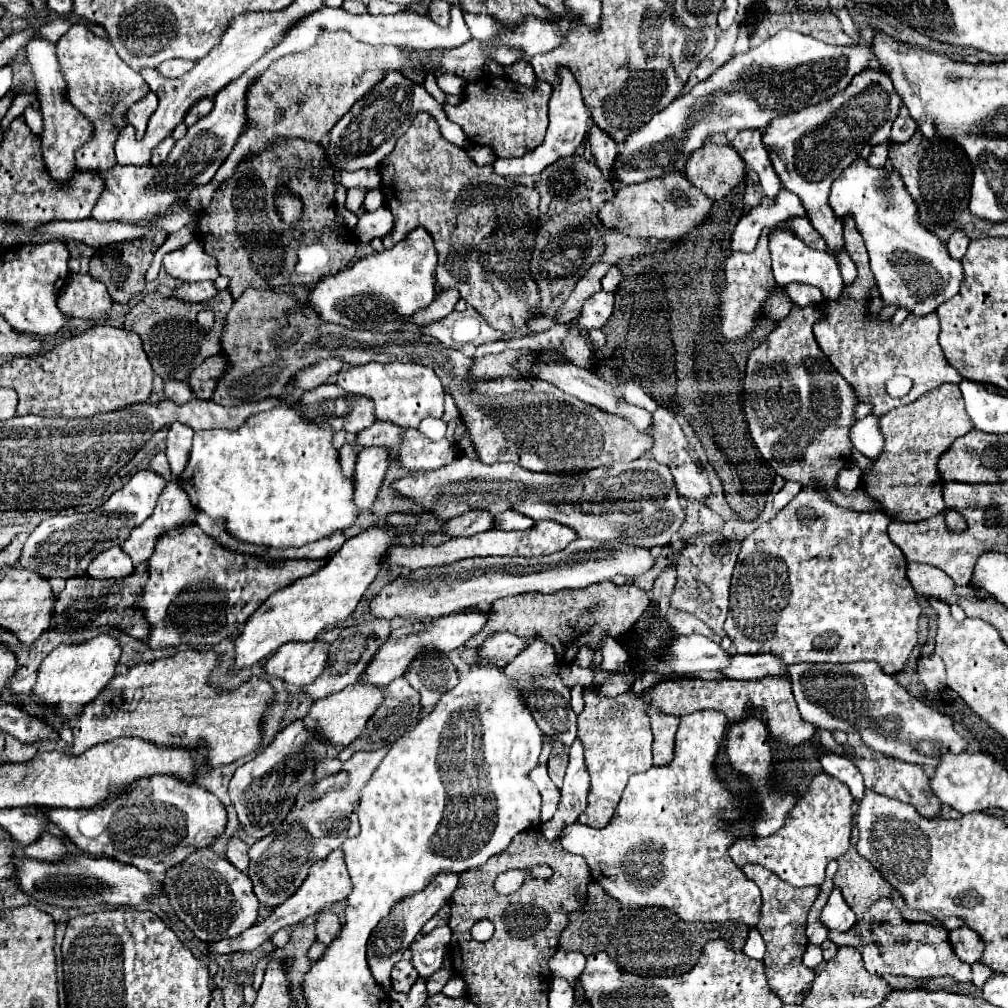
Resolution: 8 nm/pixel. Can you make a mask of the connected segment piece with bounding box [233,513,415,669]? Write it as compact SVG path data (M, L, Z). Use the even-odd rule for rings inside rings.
M391 513L387 519L393 527L371 527L347 539L343 547L327 561L327 565L321 567L321 571L309 577L301 577L297 579L297 583L277 591L277 595L271 595L249 617L249 623L245 623L239 637L235 639L233 667L249 667L261 659L267 659L271 653L275 653L281 645L289 641L313 641L323 629L343 623L355 611L365 589L381 571L383 553L393 545L395 533L403 531L405 527L415 527L415 515Z

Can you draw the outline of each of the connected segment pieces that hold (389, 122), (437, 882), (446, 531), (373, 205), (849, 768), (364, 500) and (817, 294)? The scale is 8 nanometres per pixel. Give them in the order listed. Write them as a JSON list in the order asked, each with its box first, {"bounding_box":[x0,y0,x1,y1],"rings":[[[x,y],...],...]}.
[{"bounding_box":[325,71,469,171],"rings":[[[389,71],[389,75],[385,75],[385,79],[381,83],[377,83],[377,87],[373,87],[367,95],[363,95],[351,107],[351,111],[331,129],[331,133],[329,133],[331,143],[325,149],[327,161],[331,163],[333,169],[355,171],[355,169],[379,167],[381,161],[393,151],[397,137],[401,137],[409,129],[409,123],[413,123],[417,111],[427,111],[429,115],[433,115],[441,127],[441,135],[449,143],[453,143],[461,149],[467,147],[467,143],[469,143],[467,135],[461,131],[461,127],[457,127],[453,121],[447,119],[443,105],[437,103],[433,99],[433,95],[429,95],[425,91],[423,85],[413,83],[399,71]]]},{"bounding_box":[367,875,459,993],"rings":[[[437,875],[421,893],[413,895],[413,897],[407,897],[405,901],[401,901],[399,905],[393,907],[393,911],[389,913],[389,917],[385,921],[381,921],[377,925],[377,929],[373,931],[373,935],[369,937],[369,945],[367,945],[367,963],[369,963],[369,969],[373,973],[373,977],[377,979],[377,985],[389,993],[391,987],[389,987],[389,975],[391,975],[391,969],[397,961],[401,961],[405,949],[415,941],[417,933],[421,931],[421,927],[449,901],[453,889],[457,887],[457,881],[459,881],[459,875]]]},{"bounding_box":[441,511,493,537],"rings":[[[467,511],[465,515],[453,517],[447,523],[443,523],[441,531],[447,537],[471,537],[491,527],[493,527],[493,517],[487,511]]]},{"bounding_box":[363,189,385,211],"rings":[[[369,189],[367,191],[367,197],[363,201],[363,207],[365,211],[375,211],[377,207],[381,207],[385,201],[383,201],[383,192],[379,189]]]},{"bounding_box":[819,753,865,801],"rings":[[[819,753],[819,755],[821,755],[823,771],[827,771],[831,777],[837,777],[841,783],[845,783],[851,789],[855,801],[859,801],[863,797],[865,785],[863,785],[863,775],[857,771],[853,761],[849,757],[835,755],[835,753]]]},{"bounding_box":[353,447,389,509],"rings":[[[369,447],[357,453],[357,463],[353,473],[353,479],[355,479],[353,503],[357,503],[359,509],[369,509],[375,503],[387,465],[389,461],[387,461],[385,447]]]},{"bounding_box":[785,283,823,307],"rings":[[[789,283],[785,287],[787,295],[791,297],[791,301],[799,307],[809,307],[809,305],[819,305],[823,301],[821,291],[817,287],[805,285],[805,283]]]}]

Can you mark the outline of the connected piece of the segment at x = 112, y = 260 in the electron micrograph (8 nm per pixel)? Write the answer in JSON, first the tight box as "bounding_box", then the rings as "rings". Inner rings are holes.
{"bounding_box":[89,239,149,303],"rings":[[[139,239],[139,241],[131,241],[131,243],[115,243],[109,247],[99,247],[89,263],[89,275],[95,281],[105,283],[111,299],[115,303],[129,303],[131,299],[135,299],[137,295],[143,293],[145,289],[145,273],[149,269],[149,249],[147,249],[147,239]],[[145,247],[145,249],[143,249]]]}

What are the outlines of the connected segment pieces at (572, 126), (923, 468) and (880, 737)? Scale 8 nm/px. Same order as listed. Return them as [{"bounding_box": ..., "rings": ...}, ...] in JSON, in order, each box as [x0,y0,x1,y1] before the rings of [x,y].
[{"bounding_box":[495,67,587,177],"rings":[[[559,67],[561,75],[559,75],[559,87],[553,91],[551,101],[549,101],[549,129],[547,135],[543,139],[543,143],[533,149],[531,153],[517,157],[517,159],[497,159],[495,161],[495,173],[501,177],[517,177],[517,175],[539,175],[545,167],[553,165],[559,159],[567,159],[569,155],[575,153],[575,149],[583,143],[585,135],[587,135],[587,107],[583,105],[583,97],[579,91],[577,81],[573,79],[571,71],[567,71],[565,67]]]},{"bounding_box":[861,383,973,521],"rings":[[[945,383],[913,403],[889,411],[879,419],[879,429],[885,437],[885,446],[873,461],[873,473],[861,479],[861,489],[877,499],[891,519],[923,521],[941,513],[943,481],[937,471],[937,457],[947,451],[957,437],[973,429],[959,385]]]},{"bounding_box":[789,661,967,767],"rings":[[[875,661],[849,663],[849,665],[797,663],[789,665],[789,677],[793,683],[793,695],[799,713],[805,721],[827,731],[841,729],[845,733],[859,733],[867,747],[885,753],[887,757],[895,757],[905,763],[915,763],[921,767],[937,767],[941,755],[967,751],[967,741],[953,729],[953,719],[949,715],[937,711],[935,707],[929,707],[925,701],[915,699],[891,675],[883,673],[883,669]]]}]

